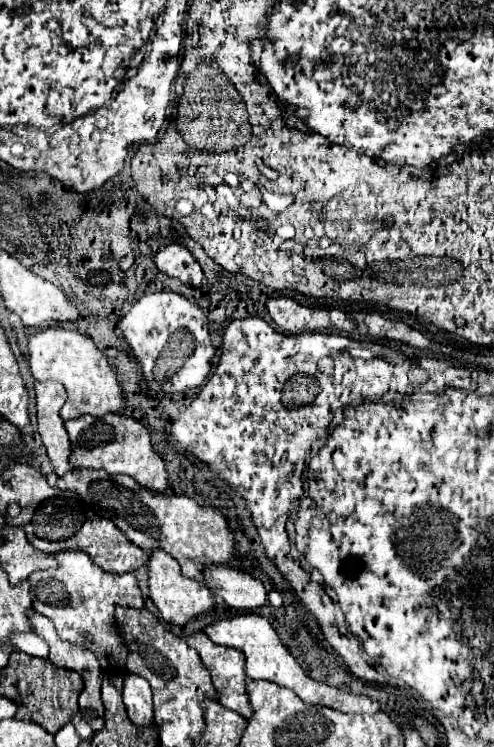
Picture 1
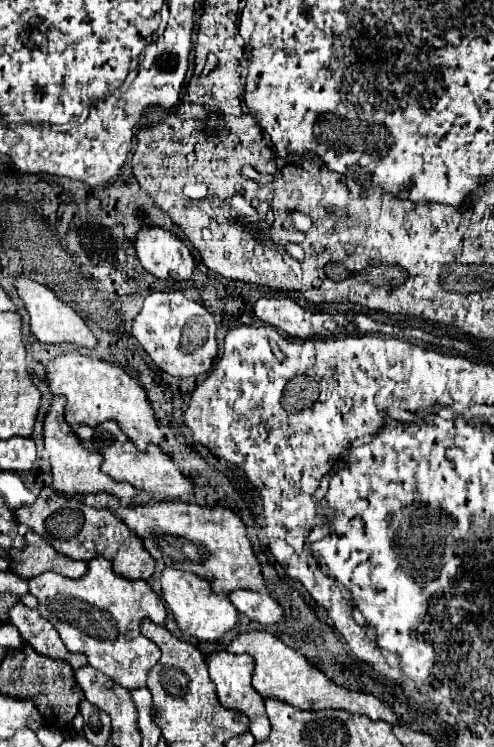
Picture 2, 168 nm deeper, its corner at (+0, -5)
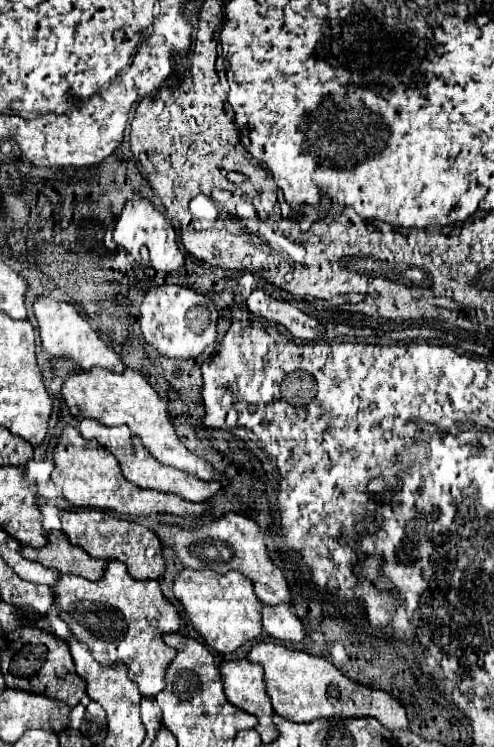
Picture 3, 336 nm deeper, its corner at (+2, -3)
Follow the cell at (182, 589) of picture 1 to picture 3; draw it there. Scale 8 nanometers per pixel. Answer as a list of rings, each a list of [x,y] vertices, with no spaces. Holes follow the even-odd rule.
[[[184,569],[174,581],[174,595],[184,605],[194,629],[206,639],[206,643],[222,655],[238,651],[250,641],[258,641],[262,629],[262,601],[254,595],[254,585],[238,571],[220,575],[212,569],[194,571]]]

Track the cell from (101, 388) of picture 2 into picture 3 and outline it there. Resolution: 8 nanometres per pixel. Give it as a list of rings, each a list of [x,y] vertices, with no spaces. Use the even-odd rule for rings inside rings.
[[[94,367],[90,373],[74,373],[72,377],[66,377],[64,385],[62,385],[62,397],[64,397],[70,413],[78,421],[92,417],[110,427],[112,425],[128,425],[142,439],[146,449],[150,449],[150,453],[162,465],[170,465],[170,467],[182,469],[186,473],[194,473],[202,481],[220,481],[224,487],[230,483],[226,477],[216,475],[214,467],[206,459],[192,453],[180,441],[180,437],[174,431],[174,423],[170,419],[168,407],[166,407],[166,399],[162,399],[152,389],[152,385],[146,381],[146,377],[142,373],[132,371],[132,369],[126,369],[124,373],[114,373],[104,367]]]

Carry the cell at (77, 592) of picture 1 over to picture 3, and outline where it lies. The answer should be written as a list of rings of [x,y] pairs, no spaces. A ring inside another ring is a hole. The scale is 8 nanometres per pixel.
[[[110,561],[102,581],[86,581],[78,575],[62,575],[62,581],[58,583],[58,589],[56,589],[56,601],[62,609],[62,619],[70,625],[72,633],[90,647],[92,657],[100,665],[114,665],[118,661],[126,663],[128,675],[132,677],[132,681],[138,683],[140,693],[144,697],[156,697],[160,691],[166,689],[164,675],[166,675],[170,661],[174,659],[174,649],[168,647],[162,637],[164,633],[180,631],[182,619],[180,619],[178,609],[162,595],[160,583],[156,579],[138,581],[130,577],[122,561]]]

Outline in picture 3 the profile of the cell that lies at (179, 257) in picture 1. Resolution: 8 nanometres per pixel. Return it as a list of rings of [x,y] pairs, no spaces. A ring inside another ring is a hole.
[[[134,195],[132,199],[128,199],[124,203],[124,209],[120,211],[120,215],[116,217],[116,227],[114,227],[114,241],[118,245],[122,245],[128,253],[132,253],[132,257],[136,261],[140,261],[140,247],[146,245],[150,251],[150,259],[148,265],[156,271],[176,271],[184,265],[184,255],[176,245],[176,231],[170,223],[168,217],[164,217],[148,199]]]

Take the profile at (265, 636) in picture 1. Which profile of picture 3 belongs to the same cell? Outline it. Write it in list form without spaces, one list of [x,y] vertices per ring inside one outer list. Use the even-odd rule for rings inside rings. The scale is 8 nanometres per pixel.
[[[258,643],[248,653],[248,661],[260,663],[266,673],[266,691],[272,699],[276,715],[296,721],[310,723],[326,717],[374,717],[388,731],[408,729],[408,717],[404,705],[382,689],[360,685],[342,675],[330,661],[308,655],[304,651],[288,649],[278,643]]]

